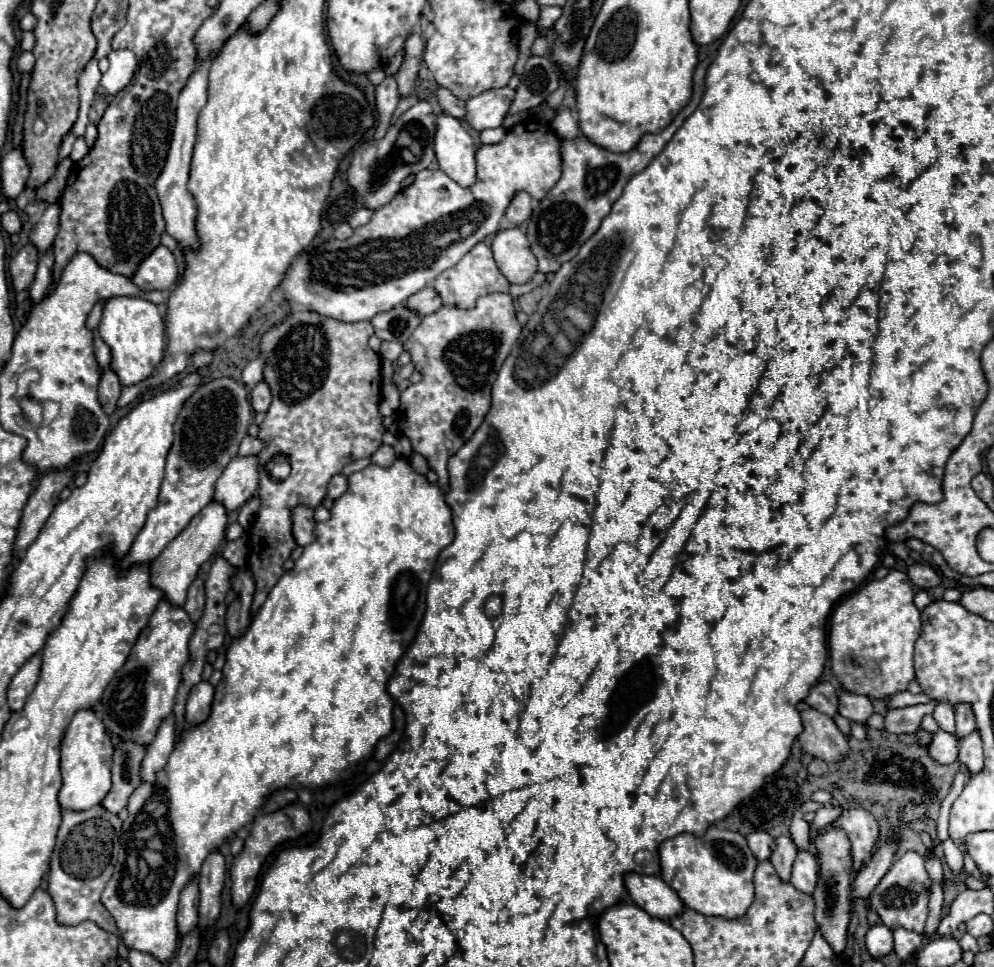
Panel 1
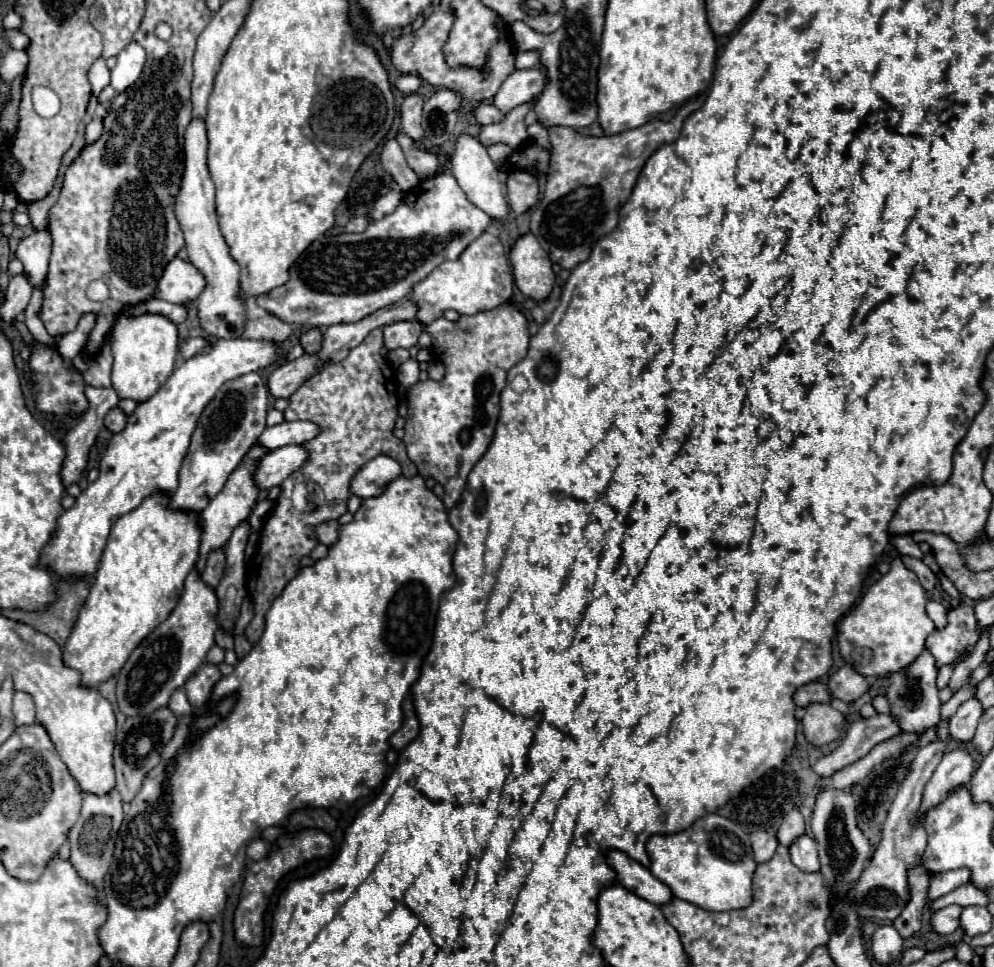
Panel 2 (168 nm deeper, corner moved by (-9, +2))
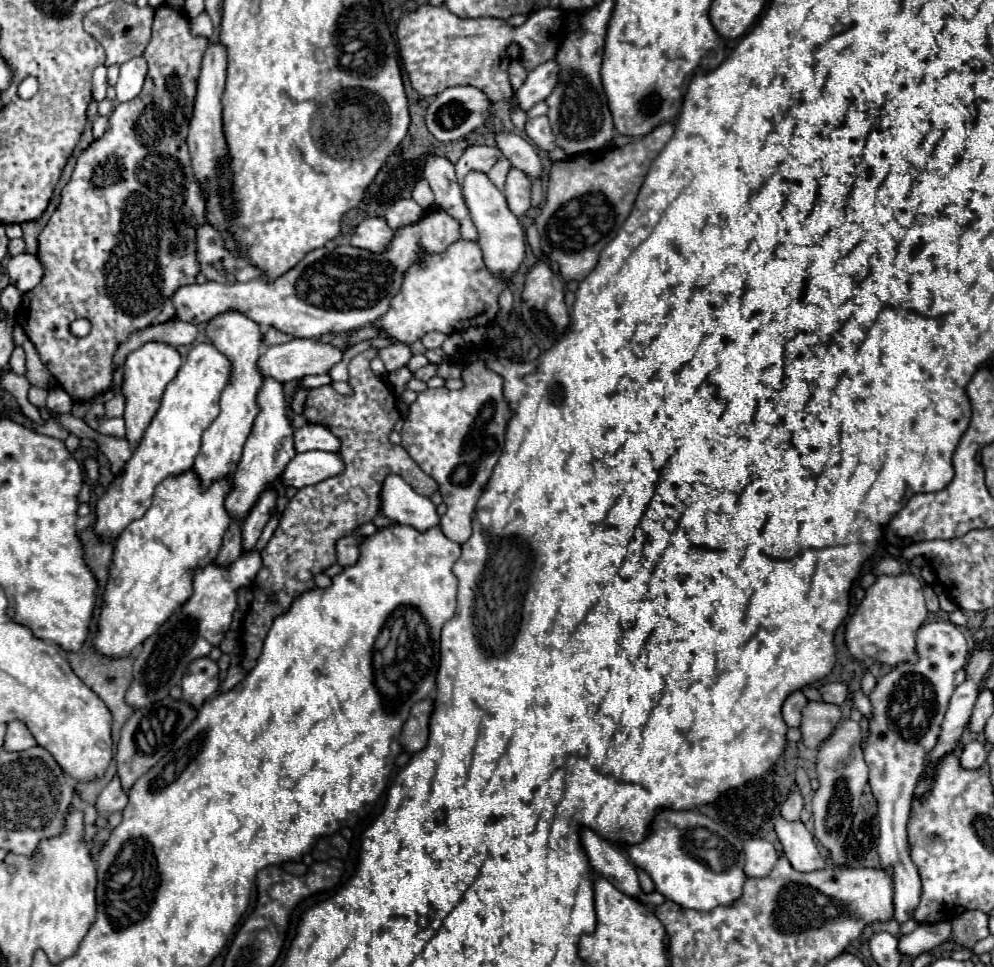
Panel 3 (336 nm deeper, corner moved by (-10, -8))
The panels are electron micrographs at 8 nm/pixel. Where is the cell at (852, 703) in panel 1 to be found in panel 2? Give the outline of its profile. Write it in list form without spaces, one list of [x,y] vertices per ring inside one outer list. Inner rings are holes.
[[[842,666],[838,672],[834,672],[828,680],[828,688],[830,694],[844,700],[846,704],[856,702],[864,692],[868,692],[870,684],[866,682],[866,678],[862,674],[856,674],[856,670],[852,670],[852,666]]]

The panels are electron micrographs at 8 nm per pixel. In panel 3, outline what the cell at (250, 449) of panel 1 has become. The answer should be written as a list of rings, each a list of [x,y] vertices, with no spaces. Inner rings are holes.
[[[307,424],[293,434],[295,440],[295,450],[297,452],[307,452],[307,450],[325,450],[325,452],[335,452],[339,448],[339,440],[323,426],[317,424]]]

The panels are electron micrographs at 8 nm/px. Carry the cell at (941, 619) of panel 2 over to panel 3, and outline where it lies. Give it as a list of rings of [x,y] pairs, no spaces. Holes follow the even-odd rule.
[[[949,620],[943,622],[929,622],[919,628],[917,634],[917,652],[919,652],[919,662],[917,664],[899,664],[891,668],[889,674],[881,676],[875,690],[871,692],[869,700],[873,704],[873,720],[869,722],[869,742],[865,748],[865,762],[869,766],[869,784],[873,790],[873,796],[879,804],[879,858],[883,868],[893,868],[893,888],[895,888],[895,920],[899,924],[907,922],[913,918],[913,912],[919,906],[921,900],[921,878],[917,872],[917,866],[909,858],[909,844],[907,844],[907,820],[911,812],[911,802],[913,802],[913,792],[915,786],[923,774],[925,768],[925,756],[927,752],[935,746],[937,736],[939,736],[939,726],[943,722],[949,698],[955,690],[953,678],[959,668],[965,666],[969,646],[965,634],[951,624]]]

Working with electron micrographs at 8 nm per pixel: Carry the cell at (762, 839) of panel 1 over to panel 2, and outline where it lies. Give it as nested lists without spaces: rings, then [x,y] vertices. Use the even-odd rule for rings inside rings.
[[[758,830],[756,834],[750,834],[750,842],[752,842],[754,858],[756,858],[758,864],[768,862],[768,858],[772,858],[772,854],[776,852],[776,846],[778,846],[776,836],[772,836],[764,830]]]

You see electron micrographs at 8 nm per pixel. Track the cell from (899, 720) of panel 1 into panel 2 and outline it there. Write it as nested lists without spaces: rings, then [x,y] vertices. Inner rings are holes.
[[[876,714],[874,718],[858,718],[850,724],[840,746],[828,756],[822,756],[812,766],[812,770],[820,778],[830,778],[834,772],[866,756],[876,744],[890,740],[896,734],[900,734],[900,728],[890,714]]]

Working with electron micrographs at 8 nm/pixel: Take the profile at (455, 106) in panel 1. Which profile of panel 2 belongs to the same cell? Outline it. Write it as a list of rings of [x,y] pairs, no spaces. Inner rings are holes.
[[[480,104],[480,106],[476,108],[476,114],[474,114],[474,116],[476,116],[478,124],[482,124],[482,126],[504,120],[504,112],[496,110],[496,106],[486,106],[486,104]]]

